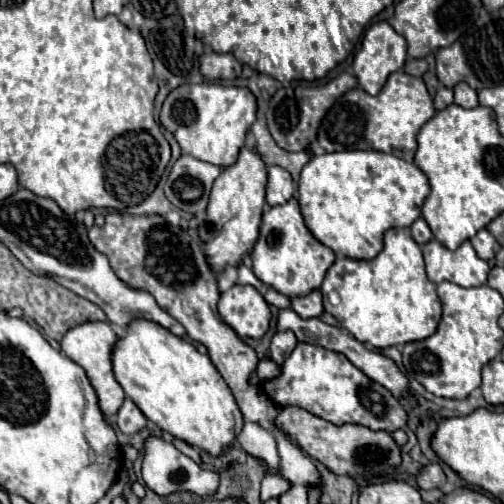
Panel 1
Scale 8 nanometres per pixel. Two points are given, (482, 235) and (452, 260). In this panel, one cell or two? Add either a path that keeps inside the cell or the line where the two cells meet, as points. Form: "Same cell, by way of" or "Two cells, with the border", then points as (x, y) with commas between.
Two cells, with the border (470, 240), (472, 247), (474, 247), (474, 251), (476, 251), (476, 255), (478, 255), (480, 259), (483, 259), (484, 261), (487, 261), (491, 264)

